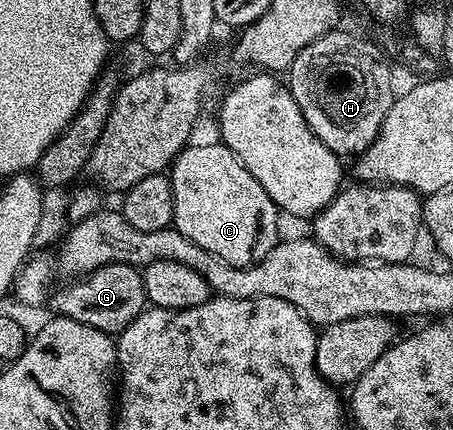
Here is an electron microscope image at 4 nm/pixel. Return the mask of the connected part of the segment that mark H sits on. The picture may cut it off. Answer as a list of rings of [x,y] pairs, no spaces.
[[[333,28],[328,34],[314,40],[314,44],[298,52],[291,70],[287,71],[286,85],[292,91],[298,108],[302,108],[302,116],[306,124],[310,124],[314,136],[318,136],[318,140],[322,140],[322,144],[326,144],[326,148],[330,148],[338,156],[363,154],[378,136],[394,101],[392,74],[388,71],[379,48],[364,38],[343,34],[340,28]]]

